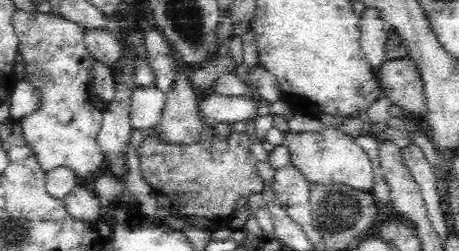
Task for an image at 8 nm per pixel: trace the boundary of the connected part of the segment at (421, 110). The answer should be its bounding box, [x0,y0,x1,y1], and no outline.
[378,57,426,117]

